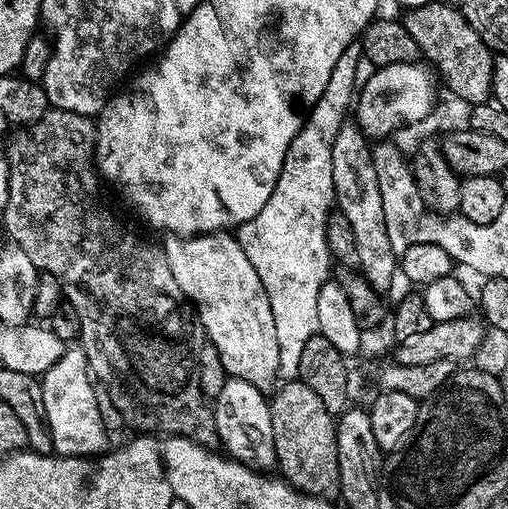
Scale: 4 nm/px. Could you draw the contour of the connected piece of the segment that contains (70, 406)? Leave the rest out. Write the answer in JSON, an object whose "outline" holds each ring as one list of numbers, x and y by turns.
{"outline":[[67,347,59,361,53,363,41,377,41,413,43,417,47,416,47,425,51,428,51,445,55,448,52,450,60,457,95,457,108,448,99,397,91,381,93,374,87,364,87,356,79,347]]}

